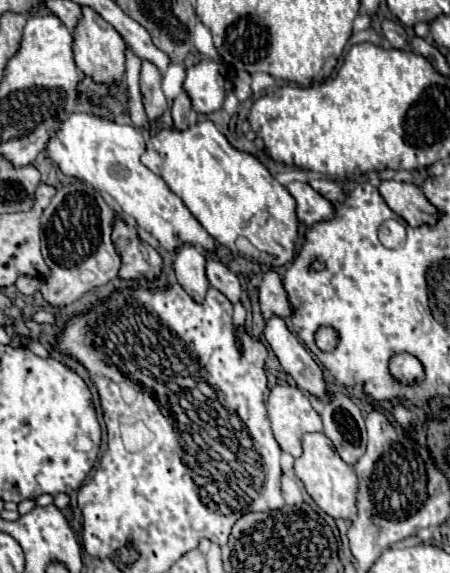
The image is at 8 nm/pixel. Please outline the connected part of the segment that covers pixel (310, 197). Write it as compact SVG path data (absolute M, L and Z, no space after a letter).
M292 182L286 188L296 200L296 216L298 216L300 222L310 226L310 224L316 224L316 222L332 218L332 214L334 214L332 202L328 202L316 190L312 190L310 184Z

